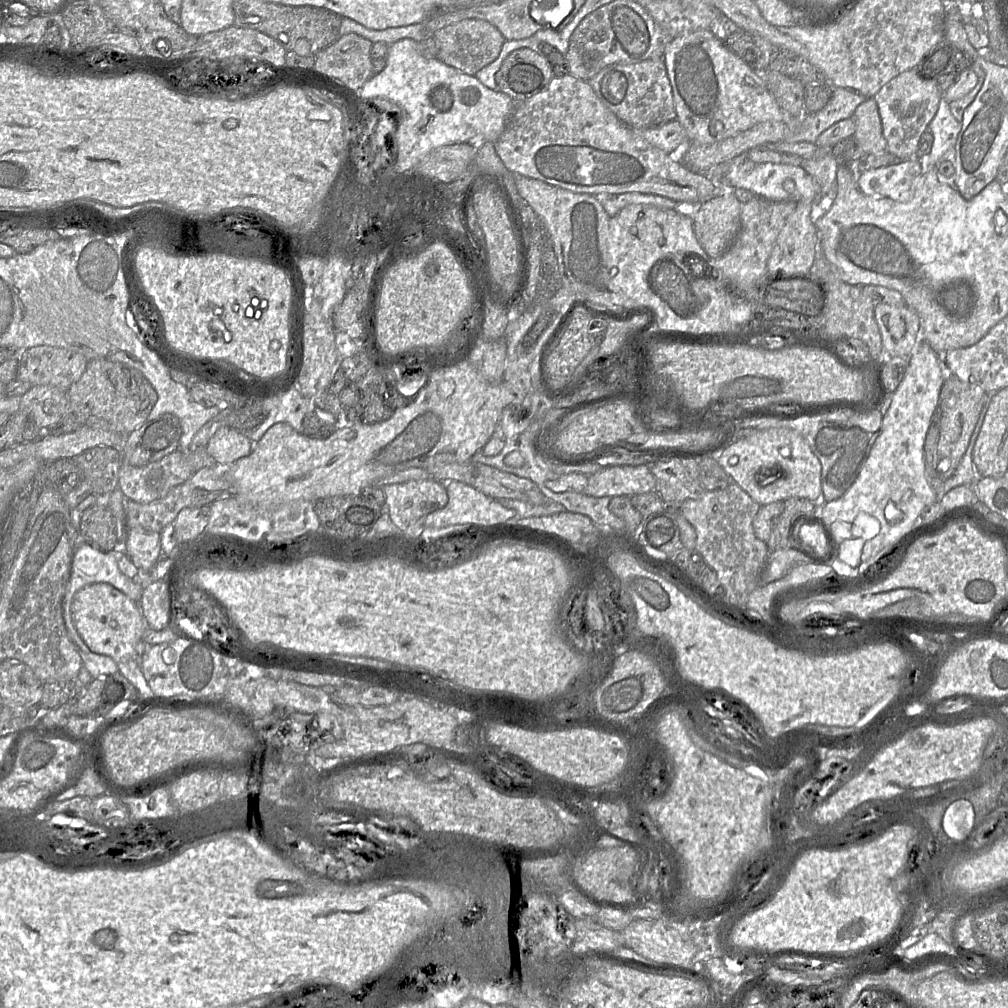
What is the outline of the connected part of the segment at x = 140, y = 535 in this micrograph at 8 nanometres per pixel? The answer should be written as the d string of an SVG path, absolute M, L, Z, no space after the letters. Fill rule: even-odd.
M143 527L125 532L125 553L138 570L151 569L161 558L159 533Z

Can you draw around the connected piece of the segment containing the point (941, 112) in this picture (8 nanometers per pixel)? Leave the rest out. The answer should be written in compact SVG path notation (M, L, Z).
M945 99L940 100L938 110L928 129L933 134L934 139L931 151L919 159L923 171L937 166L945 158L949 149L955 146L961 130L961 123L952 115L949 102Z

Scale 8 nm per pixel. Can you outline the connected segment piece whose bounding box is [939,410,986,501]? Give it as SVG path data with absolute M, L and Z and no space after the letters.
M981 410L979 420L977 421L975 430L970 438L967 450L963 455L956 471L942 484L941 490L939 492L939 501L951 489L960 485L970 485L981 478L973 464L972 454L985 413L985 410Z

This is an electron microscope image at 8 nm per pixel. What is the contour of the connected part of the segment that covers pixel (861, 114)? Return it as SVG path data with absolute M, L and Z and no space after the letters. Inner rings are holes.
M873 97L865 100L856 108L853 120L856 126L854 136L864 153L874 154L887 151L878 105Z

